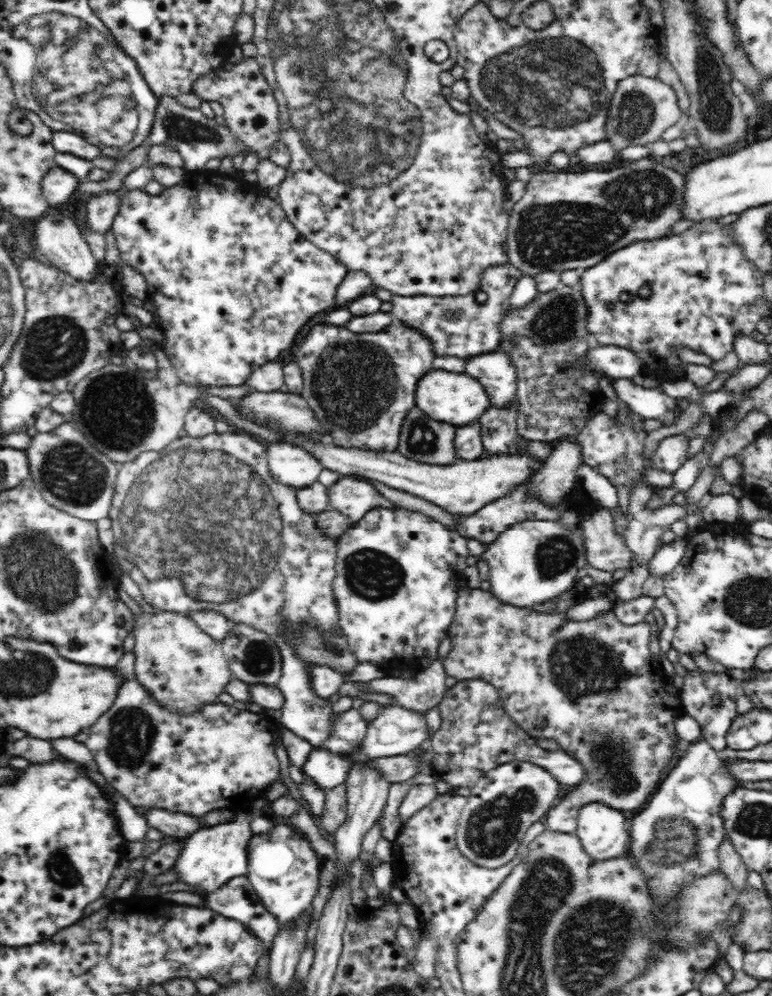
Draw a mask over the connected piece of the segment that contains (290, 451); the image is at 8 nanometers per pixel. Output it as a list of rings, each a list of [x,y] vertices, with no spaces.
[[[284,440],[268,445],[267,462],[276,481],[292,485],[296,490],[316,481],[323,470],[310,452]]]

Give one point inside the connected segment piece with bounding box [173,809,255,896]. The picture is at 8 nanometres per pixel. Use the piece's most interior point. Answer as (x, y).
(212, 856)

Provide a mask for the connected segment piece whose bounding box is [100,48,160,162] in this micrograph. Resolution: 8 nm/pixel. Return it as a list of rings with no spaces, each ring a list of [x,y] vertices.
[[[116,48],[114,60],[118,62],[118,66],[124,70],[124,74],[127,76],[138,114],[138,126],[134,130],[134,136],[130,142],[122,145],[121,148],[116,146],[102,148],[100,156],[115,157],[118,162],[125,157],[126,153],[139,147],[150,134],[150,129],[154,126],[155,110],[160,96],[153,94],[145,80],[141,78],[140,71],[136,72],[136,66],[132,64],[132,60],[128,60],[128,56],[124,56],[124,52],[120,52],[120,48]]]

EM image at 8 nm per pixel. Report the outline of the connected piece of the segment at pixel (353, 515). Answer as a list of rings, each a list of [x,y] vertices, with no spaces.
[[[344,474],[328,490],[330,509],[336,509],[354,524],[371,508],[391,507],[386,496],[382,495],[369,481],[352,474]]]

